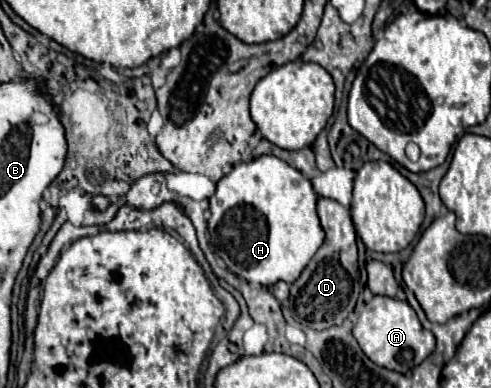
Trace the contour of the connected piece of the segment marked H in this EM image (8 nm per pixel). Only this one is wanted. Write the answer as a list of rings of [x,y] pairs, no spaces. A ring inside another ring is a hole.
[[[272,154],[236,164],[210,198],[210,246],[242,280],[262,286],[274,286],[280,280],[292,284],[324,242],[316,200],[310,180]]]

